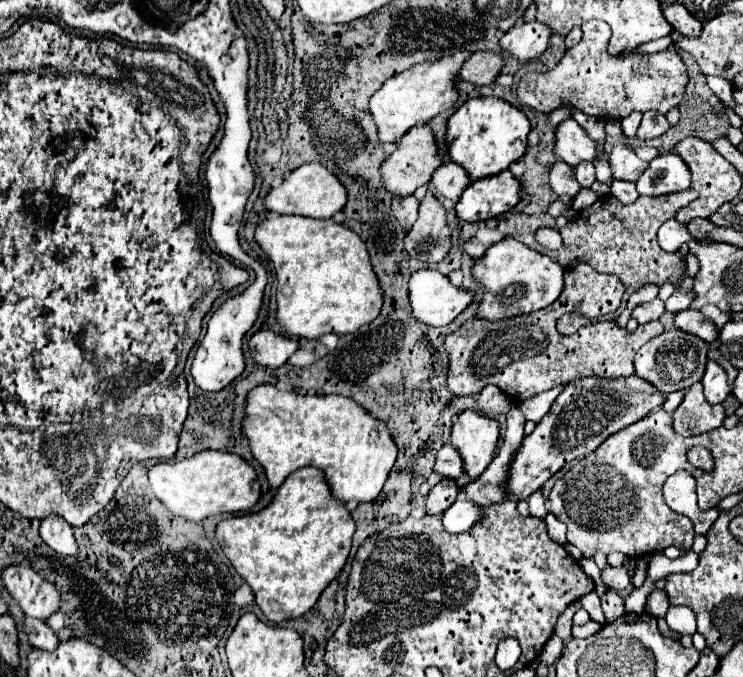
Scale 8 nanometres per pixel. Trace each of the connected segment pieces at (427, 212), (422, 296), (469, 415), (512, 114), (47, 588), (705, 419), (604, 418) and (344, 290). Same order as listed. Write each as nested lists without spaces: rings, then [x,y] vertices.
[[[427,191],[419,205],[419,217],[405,237],[405,251],[419,261],[439,263],[451,247],[449,235],[451,231],[445,221],[445,209],[435,195]]]
[[[435,269],[415,271],[409,279],[409,299],[413,317],[425,325],[449,325],[473,299],[465,289],[457,289]]]
[[[463,411],[453,425],[451,445],[463,459],[465,475],[475,481],[491,463],[499,439],[499,423],[477,411]]]
[[[473,97],[447,119],[449,159],[461,165],[471,181],[497,175],[525,153],[529,129],[529,119],[511,103],[499,97]]]
[[[7,565],[1,571],[1,581],[29,617],[45,621],[59,609],[59,591],[31,567]]]
[[[695,383],[671,417],[675,433],[691,437],[717,429],[725,419],[725,409],[723,405],[709,405],[703,397],[703,385]]]
[[[631,375],[627,379],[585,377],[577,381],[589,381],[589,389],[569,383],[567,389],[553,401],[549,413],[537,423],[535,431],[527,435],[521,447],[515,451],[509,463],[509,477],[505,487],[509,497],[517,501],[529,499],[545,485],[549,477],[561,471],[567,463],[593,453],[613,433],[643,419],[663,403],[663,395],[655,391],[651,383],[639,379],[637,375]]]
[[[277,215],[273,219],[265,219],[261,225],[257,225],[255,241],[267,253],[267,257],[273,261],[273,267],[275,267],[275,273],[277,273],[277,283],[281,287],[281,291],[277,293],[277,323],[287,331],[287,335],[317,339],[325,333],[355,333],[361,325],[371,323],[379,315],[383,295],[379,291],[379,281],[377,281],[377,277],[373,273],[373,267],[371,267],[371,261],[369,261],[369,253],[365,249],[365,243],[361,241],[361,237],[357,233],[353,233],[351,229],[347,229],[345,225],[339,225],[331,219],[311,219],[311,217],[301,217],[301,215]]]

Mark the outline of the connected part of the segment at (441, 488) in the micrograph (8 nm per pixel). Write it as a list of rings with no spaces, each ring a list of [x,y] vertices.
[[[441,479],[435,487],[431,487],[425,499],[425,513],[427,515],[441,515],[457,497],[459,487],[455,479]]]

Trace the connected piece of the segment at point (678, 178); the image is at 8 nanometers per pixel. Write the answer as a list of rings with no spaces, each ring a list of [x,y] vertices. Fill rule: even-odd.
[[[661,153],[657,155],[643,175],[637,179],[639,195],[667,195],[675,191],[685,191],[691,185],[691,173],[679,155]]]

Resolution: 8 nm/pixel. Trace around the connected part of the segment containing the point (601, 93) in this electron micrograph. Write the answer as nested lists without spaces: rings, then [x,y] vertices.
[[[603,21],[581,25],[583,39],[565,51],[563,59],[547,73],[527,73],[517,87],[517,97],[525,106],[549,113],[563,103],[605,121],[621,121],[633,111],[667,113],[683,99],[687,71],[675,49],[659,53],[637,53],[613,57],[607,53],[609,27]]]

